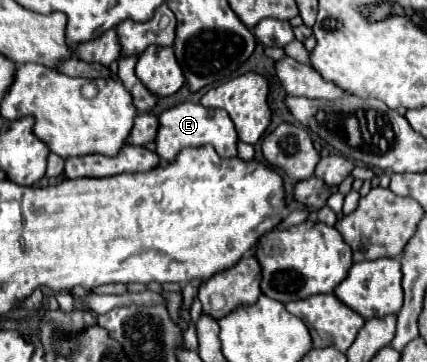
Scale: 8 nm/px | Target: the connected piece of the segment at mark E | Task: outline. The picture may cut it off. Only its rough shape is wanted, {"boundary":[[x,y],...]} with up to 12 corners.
{"boundary":[[180,103],[160,115],[156,153],[214,145],[238,155],[228,111]]}

